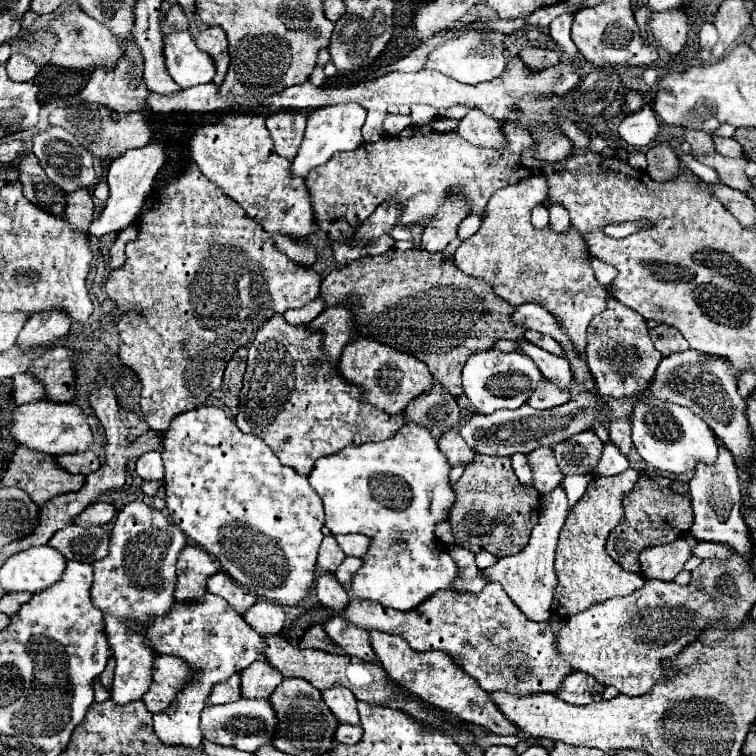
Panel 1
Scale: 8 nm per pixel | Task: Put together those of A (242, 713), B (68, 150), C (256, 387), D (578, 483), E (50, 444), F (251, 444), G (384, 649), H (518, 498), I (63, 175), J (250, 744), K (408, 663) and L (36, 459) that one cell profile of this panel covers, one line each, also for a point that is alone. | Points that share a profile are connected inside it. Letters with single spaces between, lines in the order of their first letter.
A J
B I
C
D
E
F
G K
H
L

